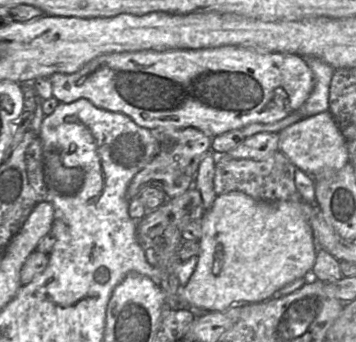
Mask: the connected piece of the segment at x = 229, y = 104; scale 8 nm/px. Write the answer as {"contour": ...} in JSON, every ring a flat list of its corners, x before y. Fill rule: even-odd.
{"contour":[[237,46,107,53,75,73,54,73,49,78,53,97,60,103,85,98,98,108,125,114,150,130,194,127,210,137,253,123,278,122,297,111,314,87,305,58]]}

